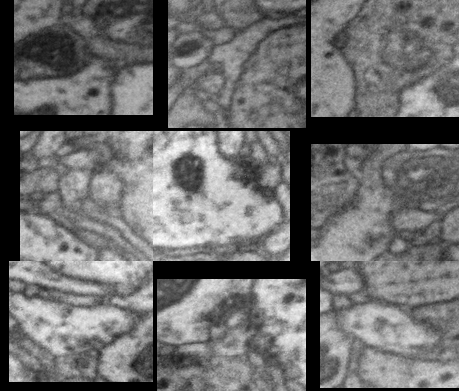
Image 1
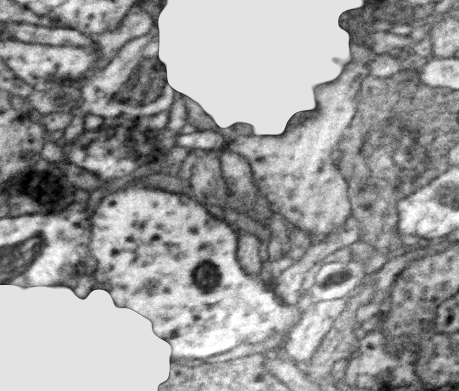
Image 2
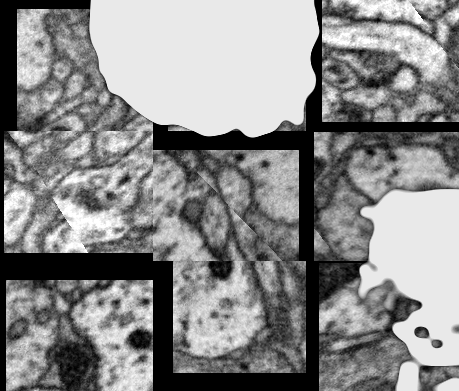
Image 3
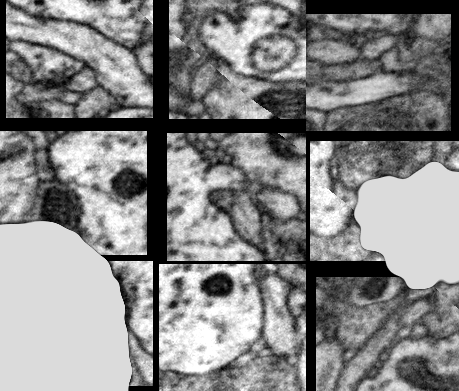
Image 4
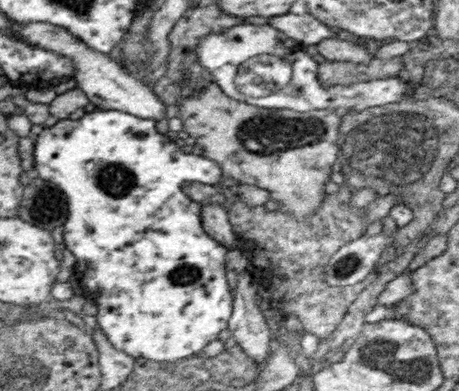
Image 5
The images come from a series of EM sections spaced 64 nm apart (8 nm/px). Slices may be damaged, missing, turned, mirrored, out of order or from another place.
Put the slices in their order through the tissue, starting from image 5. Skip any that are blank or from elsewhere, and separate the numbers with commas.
5, 4, 3, 2, 1

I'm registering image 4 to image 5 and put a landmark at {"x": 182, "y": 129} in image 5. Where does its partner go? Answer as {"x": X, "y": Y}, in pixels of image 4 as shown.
{"x": 213, "y": 139}

